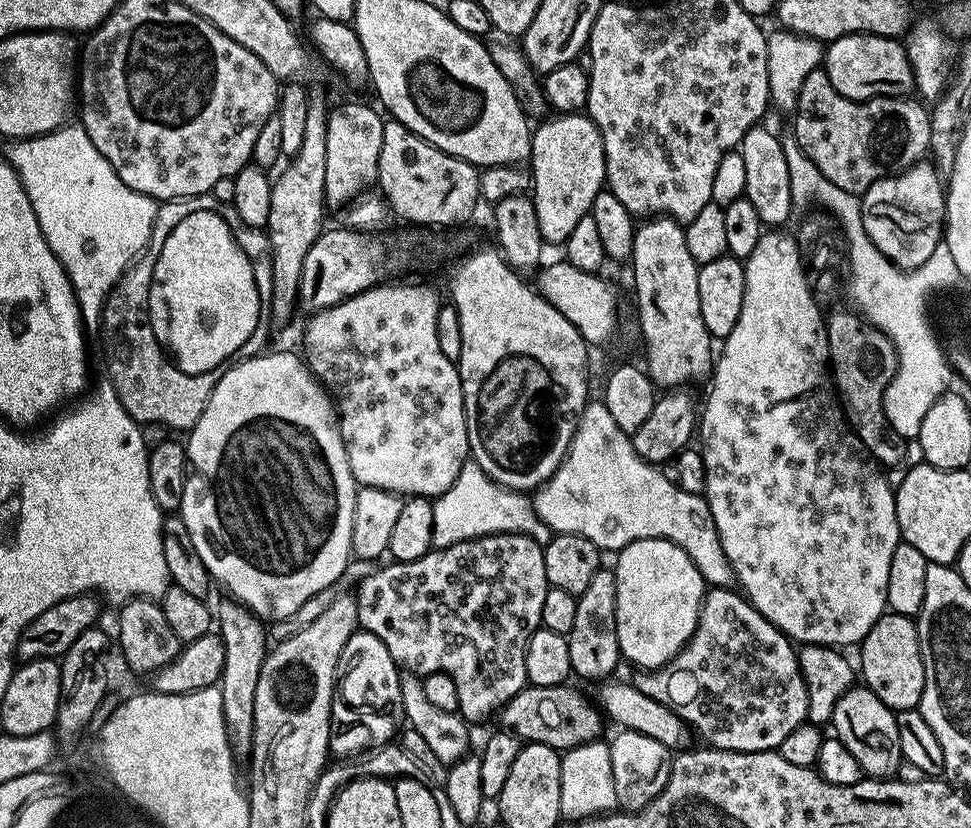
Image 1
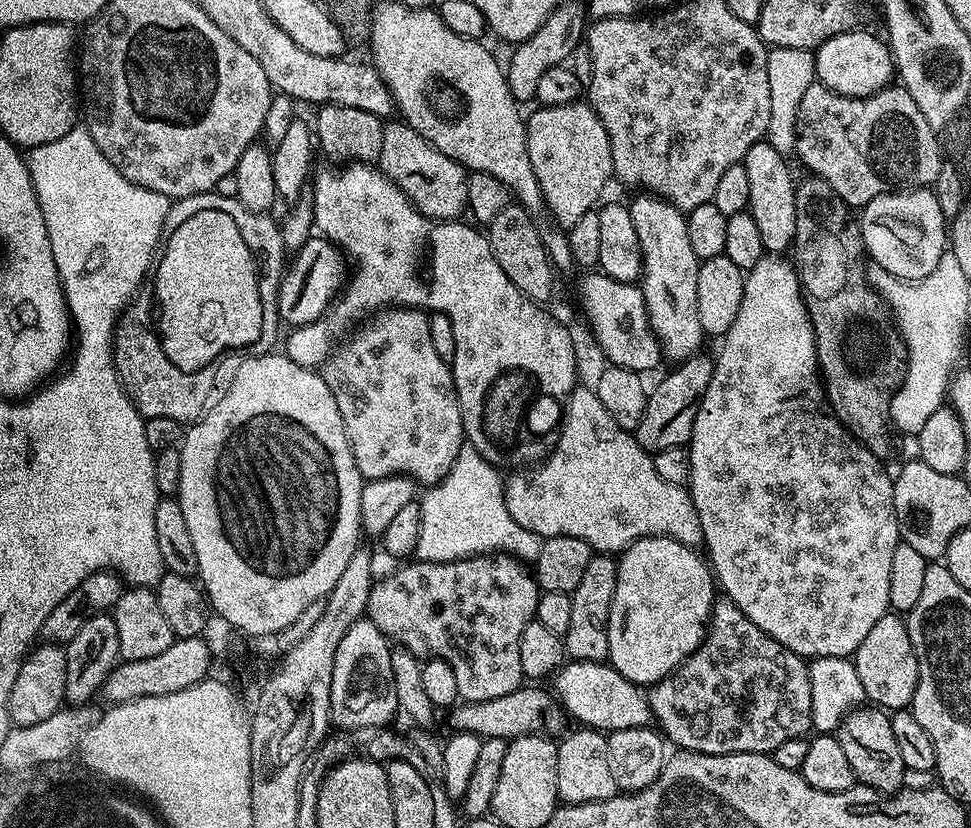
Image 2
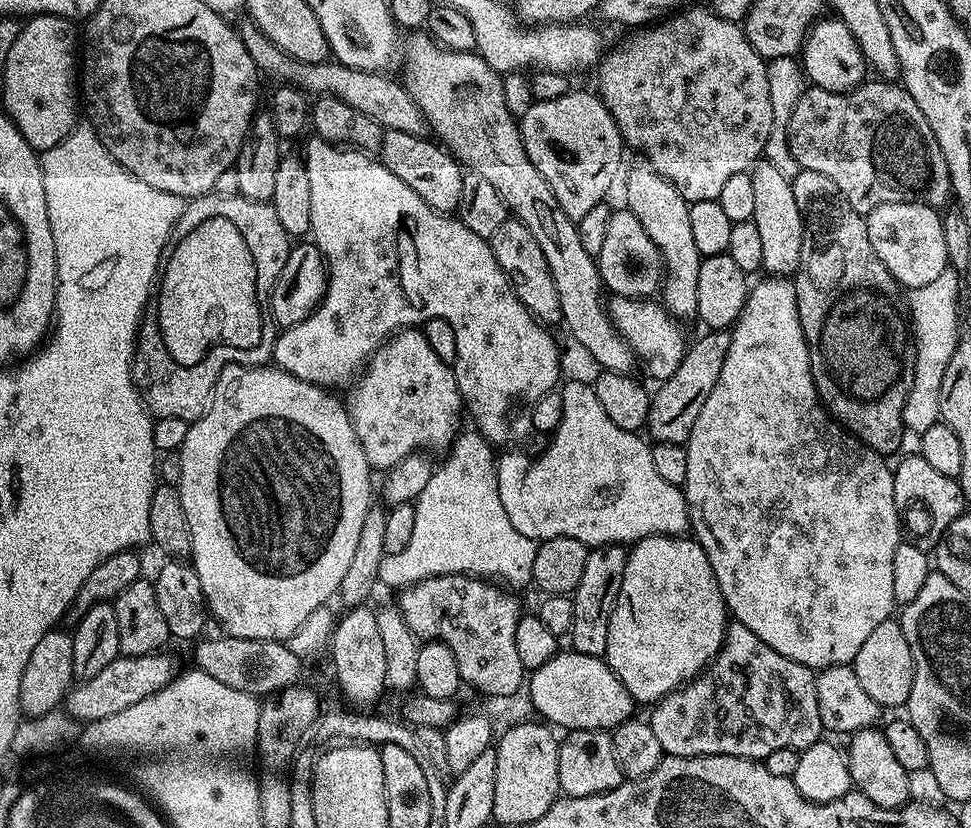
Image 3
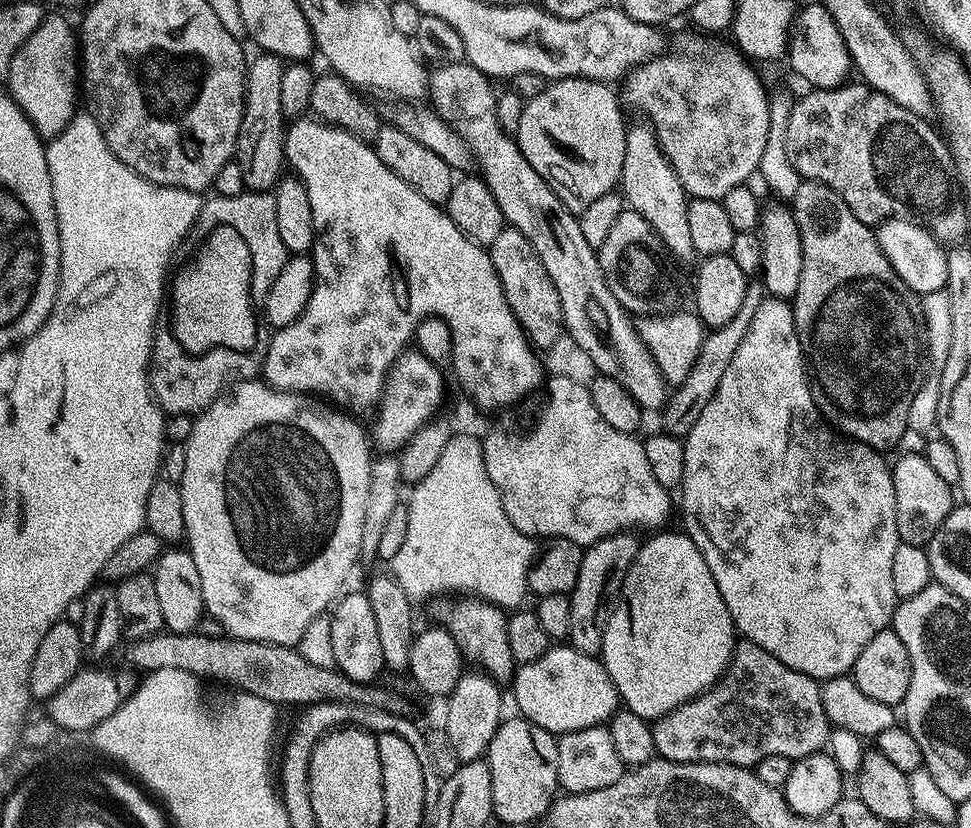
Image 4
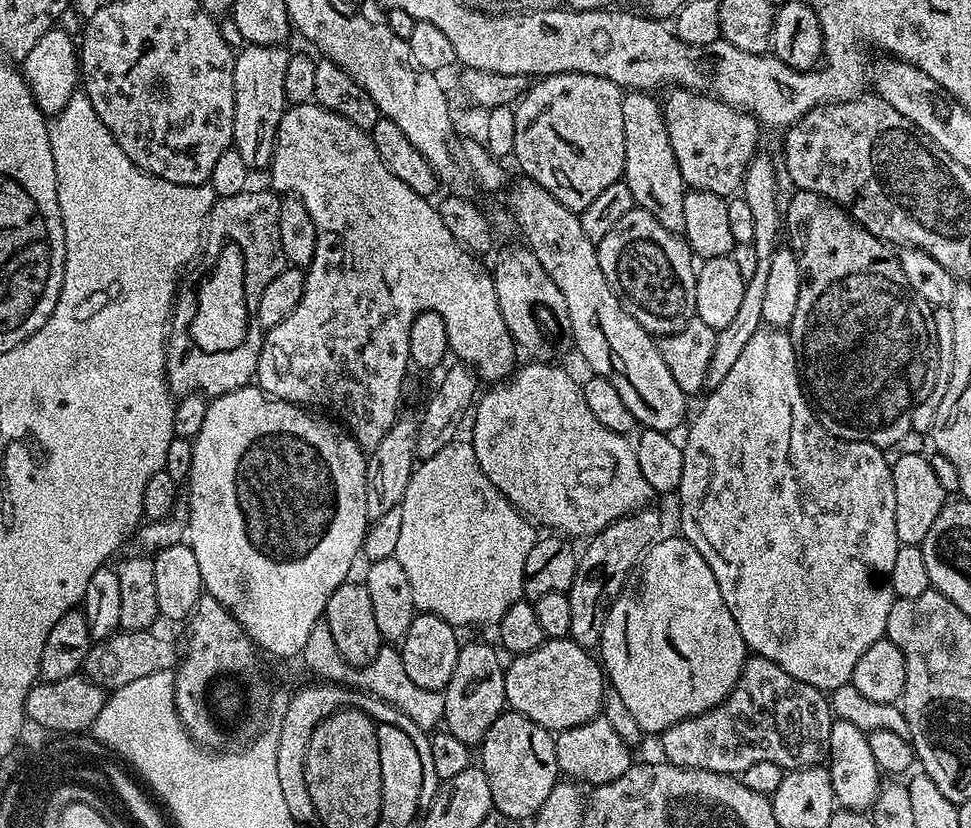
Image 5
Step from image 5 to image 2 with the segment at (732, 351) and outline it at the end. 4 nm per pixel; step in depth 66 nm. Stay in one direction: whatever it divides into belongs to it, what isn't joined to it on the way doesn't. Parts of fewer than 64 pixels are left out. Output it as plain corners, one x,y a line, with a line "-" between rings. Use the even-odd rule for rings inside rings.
697,354
688,360
675,365
669,376
664,376
656,385
651,385
646,402
646,414
642,414
642,422
634,429
636,441
649,454
662,450
670,450
670,446
685,447
692,438
694,418
698,418
700,399
706,394
706,386
710,386
712,366
711,355

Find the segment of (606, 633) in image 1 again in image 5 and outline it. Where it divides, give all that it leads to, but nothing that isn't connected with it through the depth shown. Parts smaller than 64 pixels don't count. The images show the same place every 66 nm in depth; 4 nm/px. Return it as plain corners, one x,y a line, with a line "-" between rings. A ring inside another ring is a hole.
649,506
631,512
606,526
587,541
576,561
574,582
568,591
570,598
570,630
568,636
578,646
595,649
602,638
602,626
616,595
624,588
633,568
639,564
645,552
661,539
660,516

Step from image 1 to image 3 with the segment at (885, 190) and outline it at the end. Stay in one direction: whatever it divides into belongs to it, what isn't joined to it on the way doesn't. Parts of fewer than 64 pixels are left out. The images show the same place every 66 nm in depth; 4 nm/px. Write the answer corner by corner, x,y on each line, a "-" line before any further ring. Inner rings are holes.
923,202
883,204
867,213
870,246
874,246
874,254
890,270
897,285
908,290
921,288
926,282
934,282
938,274
949,271
941,217
933,205

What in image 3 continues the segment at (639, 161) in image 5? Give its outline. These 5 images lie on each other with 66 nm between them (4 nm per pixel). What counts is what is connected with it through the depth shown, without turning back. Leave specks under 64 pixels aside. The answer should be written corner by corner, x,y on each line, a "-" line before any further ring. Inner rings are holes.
640,162
637,168
632,168
628,172
628,181
624,184
624,196
628,211
642,222
642,230
650,234
654,246
660,251
660,258
663,261
662,283
658,293
659,303
663,304
665,311
669,315
676,317
681,322
693,319
698,310
698,270
700,269
701,254
694,237
690,231
690,205
687,200
678,194
678,190
662,174
658,174
647,163

